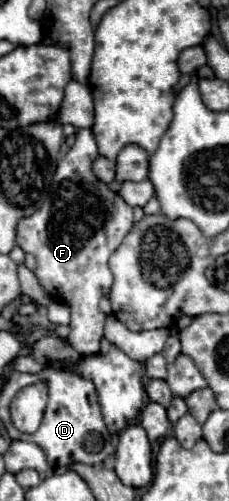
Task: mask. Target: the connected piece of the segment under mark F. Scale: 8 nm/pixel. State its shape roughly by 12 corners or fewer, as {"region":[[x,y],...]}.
{"region":[[79,129],[43,207],[17,227],[35,275],[71,307],[67,343],[99,353],[107,261],[133,227]]}

